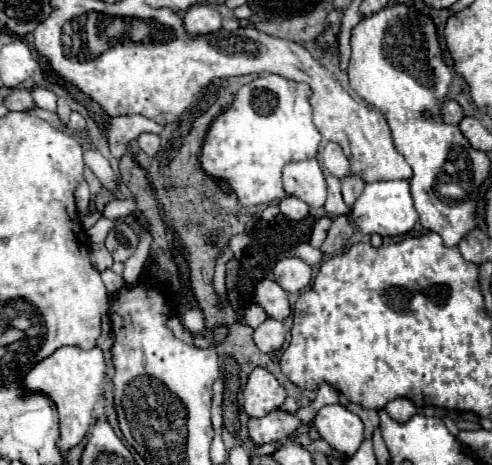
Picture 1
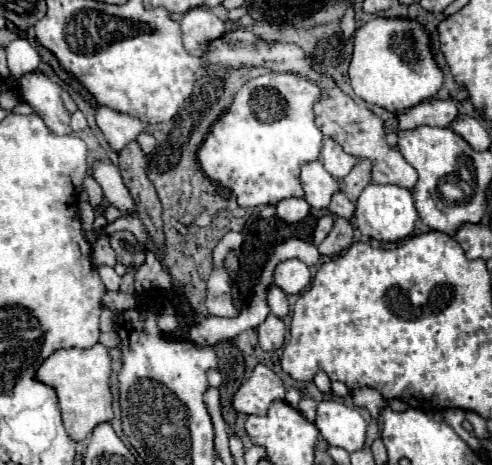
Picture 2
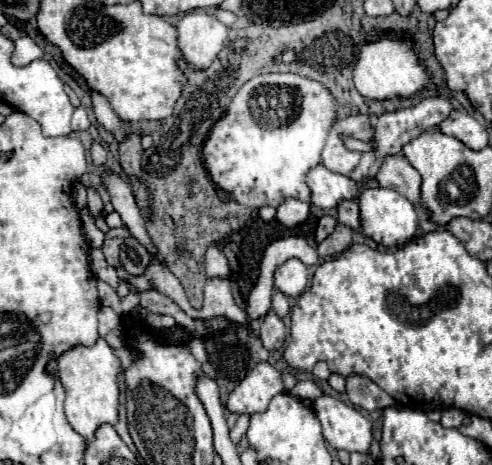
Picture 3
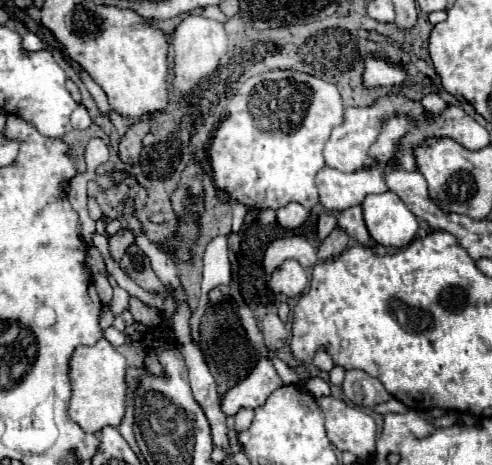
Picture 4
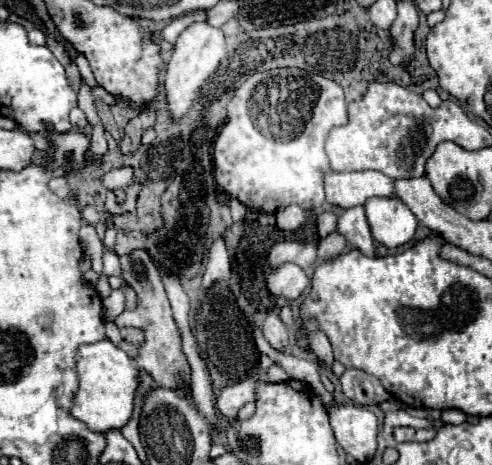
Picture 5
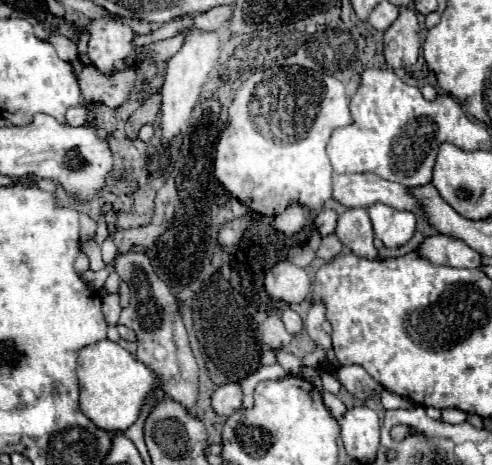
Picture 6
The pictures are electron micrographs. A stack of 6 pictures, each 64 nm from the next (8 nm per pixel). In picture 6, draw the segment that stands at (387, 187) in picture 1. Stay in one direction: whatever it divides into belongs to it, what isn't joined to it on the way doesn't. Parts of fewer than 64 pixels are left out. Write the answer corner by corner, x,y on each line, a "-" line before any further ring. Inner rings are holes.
372,204
368,214
374,226
374,236
388,248
406,244
416,230
416,216
412,216
412,212
400,212
396,208
388,208
388,204

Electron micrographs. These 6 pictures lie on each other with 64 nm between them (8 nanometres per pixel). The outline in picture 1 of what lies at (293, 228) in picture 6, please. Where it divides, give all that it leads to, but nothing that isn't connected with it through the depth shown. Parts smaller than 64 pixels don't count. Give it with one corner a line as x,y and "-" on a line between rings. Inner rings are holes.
288,196
288,198
280,200
280,210
282,210
282,214
284,214
286,218
290,218
290,220
302,220
302,218
308,216
310,206
308,206
306,202
298,200
298,198

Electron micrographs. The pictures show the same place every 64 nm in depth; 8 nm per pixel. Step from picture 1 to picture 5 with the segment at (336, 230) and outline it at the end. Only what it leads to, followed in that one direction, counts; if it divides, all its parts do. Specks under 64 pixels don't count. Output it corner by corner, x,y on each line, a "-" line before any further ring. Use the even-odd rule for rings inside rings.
332,232
324,240
320,240
320,244
318,244
318,258
332,260
332,258
340,256
344,252
344,248
346,248
344,236
340,236
340,232

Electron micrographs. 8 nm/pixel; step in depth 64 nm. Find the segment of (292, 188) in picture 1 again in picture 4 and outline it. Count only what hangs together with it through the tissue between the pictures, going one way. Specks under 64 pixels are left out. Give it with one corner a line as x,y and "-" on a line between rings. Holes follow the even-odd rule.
326,166
316,174
316,188
320,192
320,204
326,210
338,212
362,204
364,196
368,194
380,194
388,190
380,168
344,174

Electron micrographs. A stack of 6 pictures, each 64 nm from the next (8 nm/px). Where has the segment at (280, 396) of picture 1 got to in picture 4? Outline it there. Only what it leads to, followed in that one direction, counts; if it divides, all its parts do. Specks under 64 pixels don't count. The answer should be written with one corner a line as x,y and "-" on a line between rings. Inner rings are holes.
260,358
256,368
222,398
222,412
232,416
242,408
260,408
268,396
282,386
276,368
268,358

